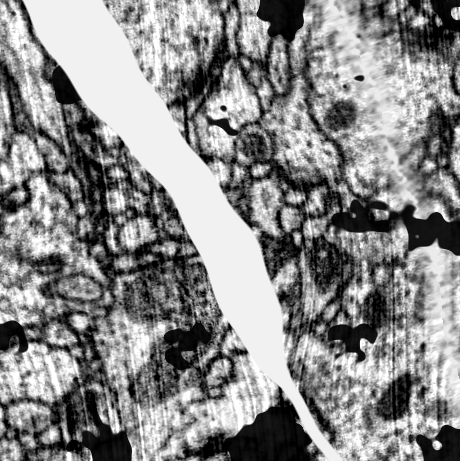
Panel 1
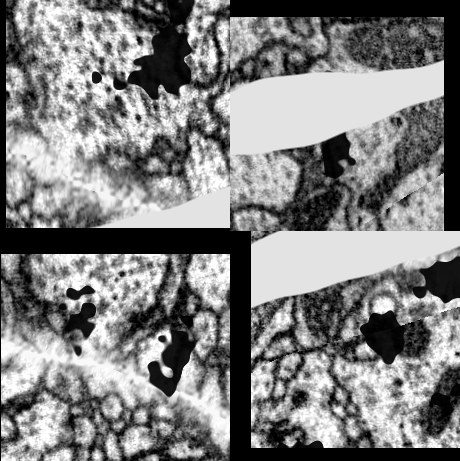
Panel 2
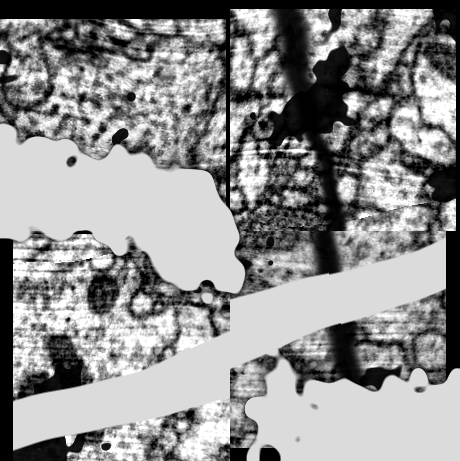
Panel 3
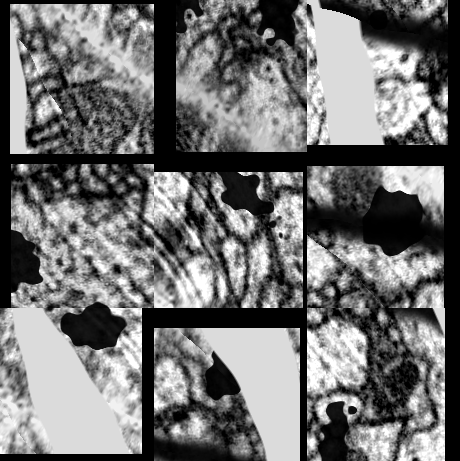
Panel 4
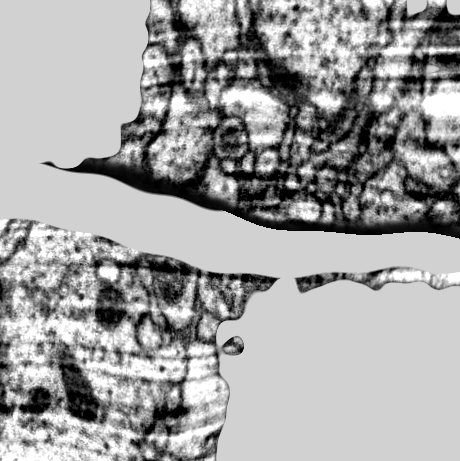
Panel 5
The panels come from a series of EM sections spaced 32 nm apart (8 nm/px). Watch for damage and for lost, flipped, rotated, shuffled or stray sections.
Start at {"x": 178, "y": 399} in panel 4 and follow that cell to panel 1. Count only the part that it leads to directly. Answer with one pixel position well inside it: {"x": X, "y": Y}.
{"x": 25, "y": 158}

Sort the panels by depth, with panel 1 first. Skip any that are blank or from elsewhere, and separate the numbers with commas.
1, 5, 3, 2, 4

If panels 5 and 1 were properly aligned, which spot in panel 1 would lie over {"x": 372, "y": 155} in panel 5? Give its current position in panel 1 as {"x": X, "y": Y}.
{"x": 62, "y": 174}

